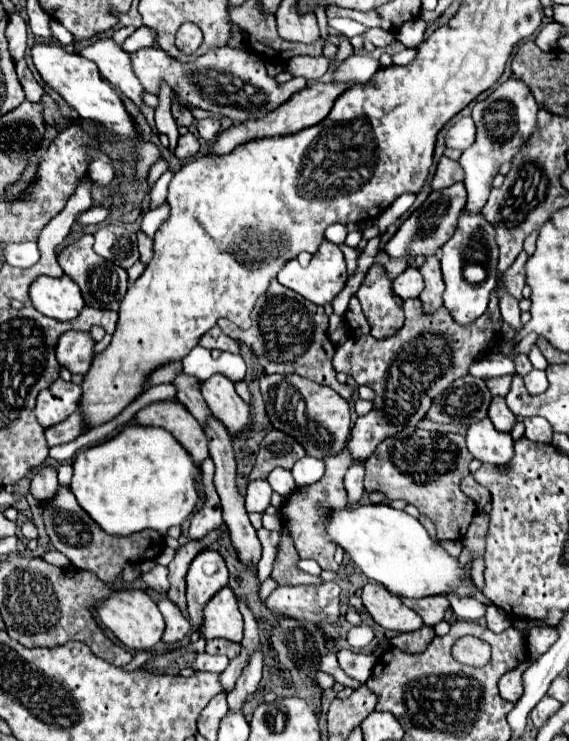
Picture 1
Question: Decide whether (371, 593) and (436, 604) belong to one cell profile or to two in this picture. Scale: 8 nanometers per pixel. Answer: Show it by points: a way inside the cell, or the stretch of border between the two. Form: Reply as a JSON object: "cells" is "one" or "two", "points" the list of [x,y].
{"cells":"two","points":[[399,595],[400,600],[406,606],[408,606],[408,608],[411,608],[412,610],[414,610],[414,612],[417,612],[422,617],[423,625]]}

